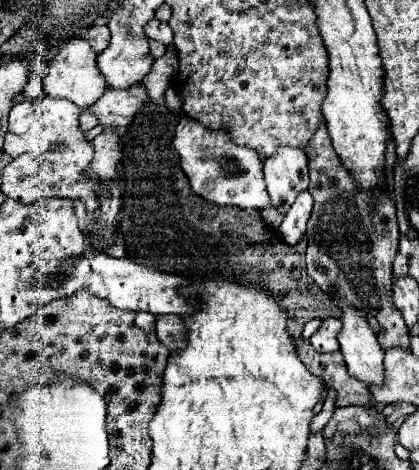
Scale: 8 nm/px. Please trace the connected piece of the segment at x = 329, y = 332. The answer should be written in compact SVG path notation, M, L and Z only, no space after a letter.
M328 317L322 321L320 329L310 337L310 343L312 347L318 351L318 353L330 353L330 351L338 351L338 331L340 331L342 323L340 319L336 317Z

